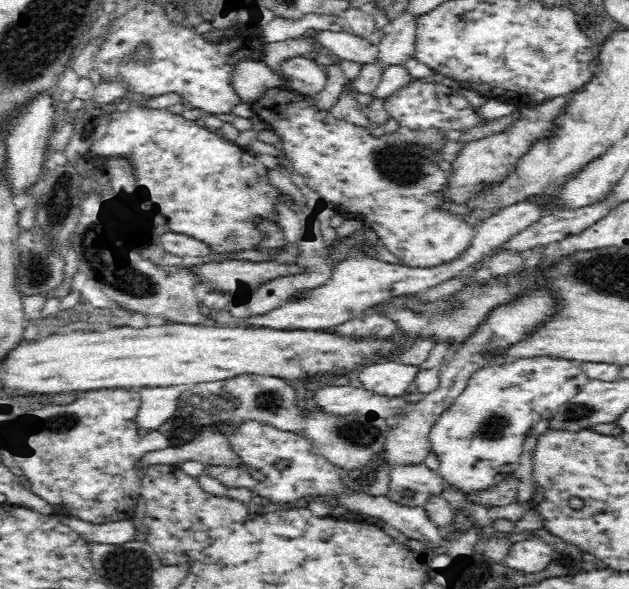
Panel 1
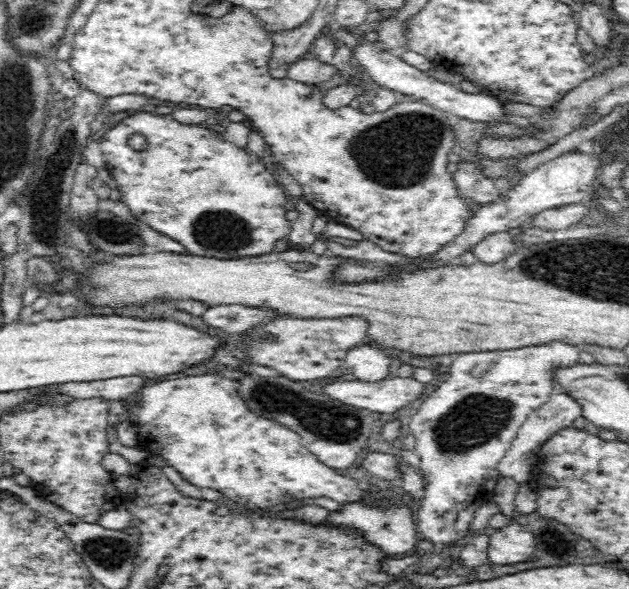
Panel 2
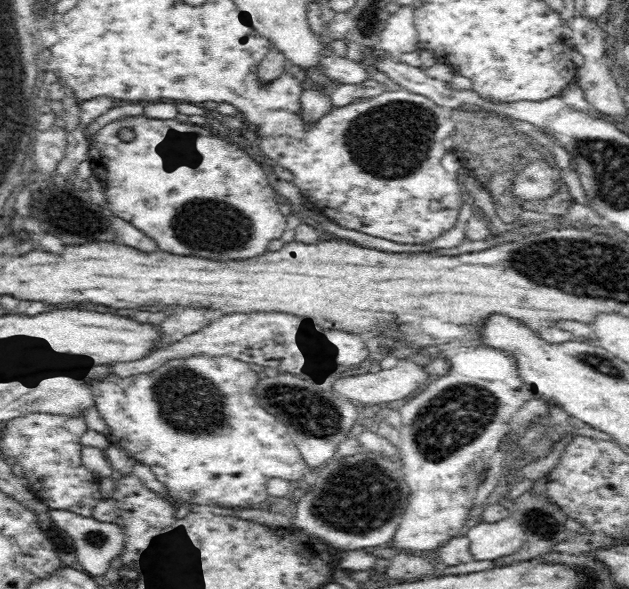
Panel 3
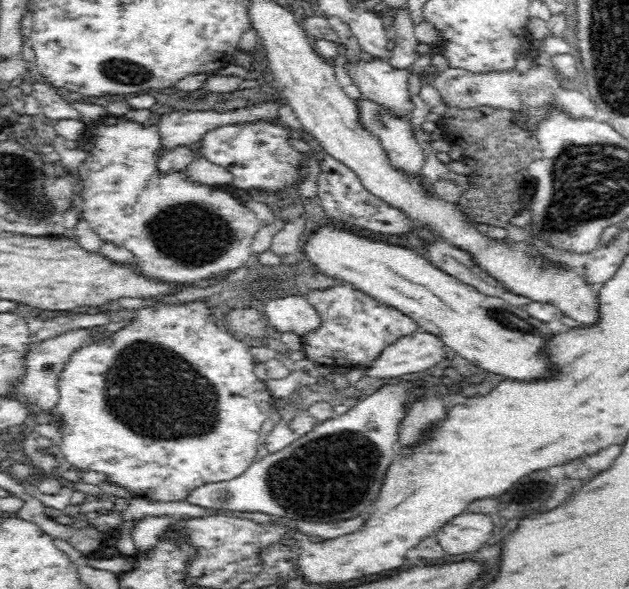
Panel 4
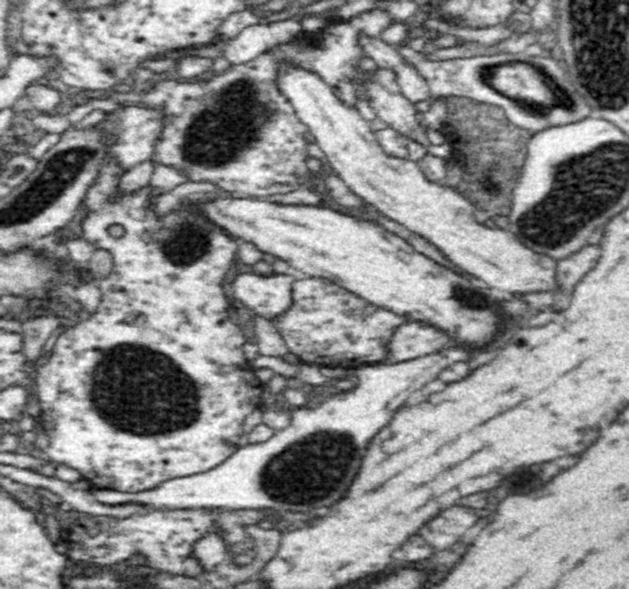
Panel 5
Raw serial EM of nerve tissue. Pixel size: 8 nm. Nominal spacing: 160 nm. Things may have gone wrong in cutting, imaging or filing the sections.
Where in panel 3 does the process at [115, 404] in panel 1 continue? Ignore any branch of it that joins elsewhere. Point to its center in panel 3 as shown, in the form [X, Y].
[47, 447]

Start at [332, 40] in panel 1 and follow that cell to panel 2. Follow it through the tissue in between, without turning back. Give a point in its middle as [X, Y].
[387, 70]

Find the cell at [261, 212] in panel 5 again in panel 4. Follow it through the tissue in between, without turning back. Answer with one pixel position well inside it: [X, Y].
[502, 338]

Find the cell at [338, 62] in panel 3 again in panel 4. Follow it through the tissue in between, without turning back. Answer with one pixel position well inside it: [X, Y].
[379, 81]

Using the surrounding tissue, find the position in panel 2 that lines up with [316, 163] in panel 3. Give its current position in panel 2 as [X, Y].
[316, 163]

